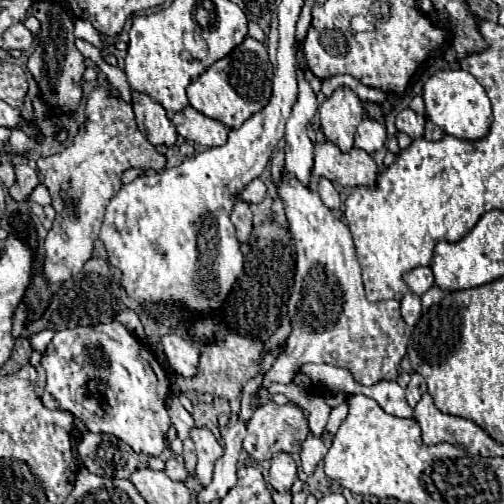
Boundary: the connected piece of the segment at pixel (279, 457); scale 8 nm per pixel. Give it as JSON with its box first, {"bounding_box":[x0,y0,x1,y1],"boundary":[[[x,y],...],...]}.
{"bounding_box":[270,453,296,491],"boundary":[[[276,453],[270,459],[270,485],[276,491],[288,491],[296,479],[296,463],[288,453]]]}

